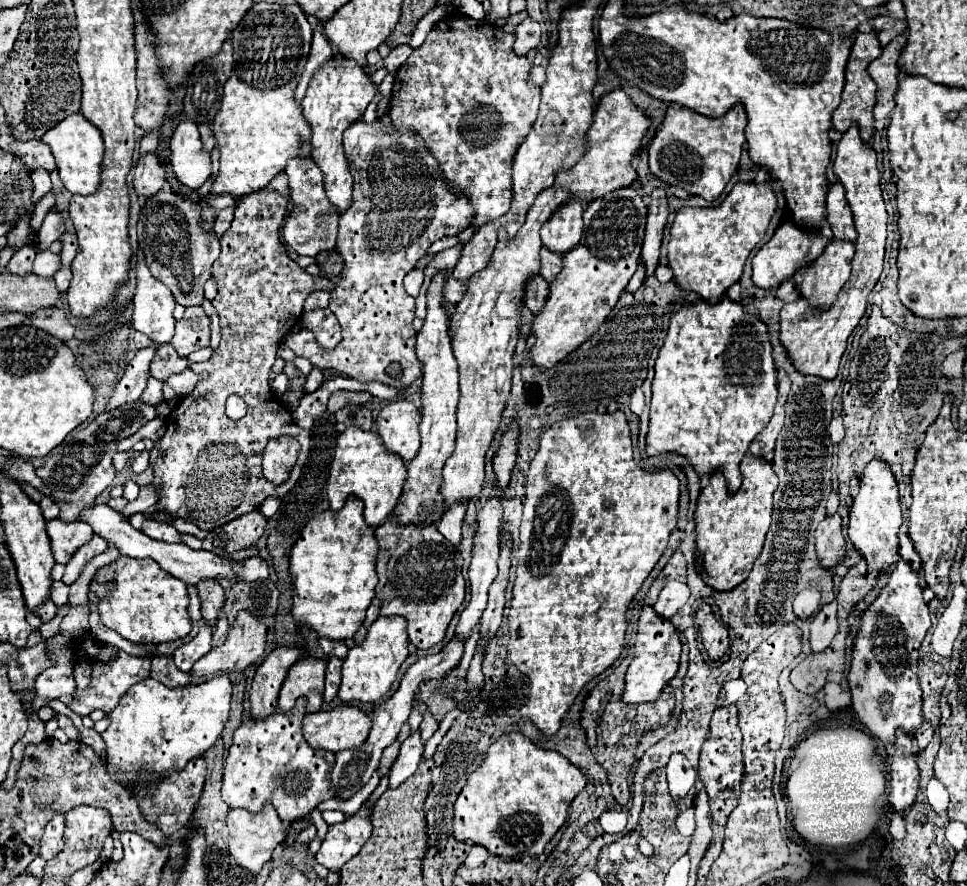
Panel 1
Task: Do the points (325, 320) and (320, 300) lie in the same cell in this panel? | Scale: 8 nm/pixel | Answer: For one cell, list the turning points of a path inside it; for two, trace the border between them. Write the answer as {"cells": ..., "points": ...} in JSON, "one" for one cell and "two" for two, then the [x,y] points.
{"cells":"two","points":[[302,314],[311,311],[316,311],[317,309],[328,308]]}

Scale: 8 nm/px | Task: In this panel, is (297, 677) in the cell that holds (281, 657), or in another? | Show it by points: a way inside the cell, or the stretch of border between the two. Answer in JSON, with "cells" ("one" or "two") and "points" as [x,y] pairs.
{"cells":"two","points":[[278,712],[276,704],[278,704],[281,685],[291,665],[303,657]]}

